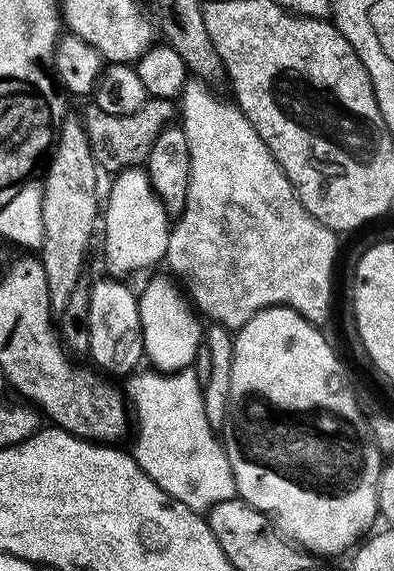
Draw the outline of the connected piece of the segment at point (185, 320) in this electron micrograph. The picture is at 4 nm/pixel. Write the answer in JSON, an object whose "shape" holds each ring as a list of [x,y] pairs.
{"shape":[[[171,277],[168,278],[150,279],[144,291],[138,294],[140,328],[144,332],[144,358],[152,361],[149,363],[160,372],[189,369],[196,353],[202,350],[201,319],[182,293],[181,287]]]}

